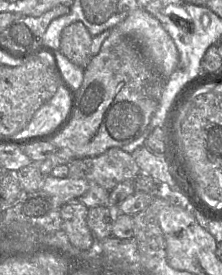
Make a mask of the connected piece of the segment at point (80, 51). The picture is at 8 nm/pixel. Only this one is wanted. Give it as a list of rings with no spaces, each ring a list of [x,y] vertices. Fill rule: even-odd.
[[[73,22],[62,31],[59,51],[72,63],[85,69],[93,57],[90,50],[92,38],[82,22]]]

